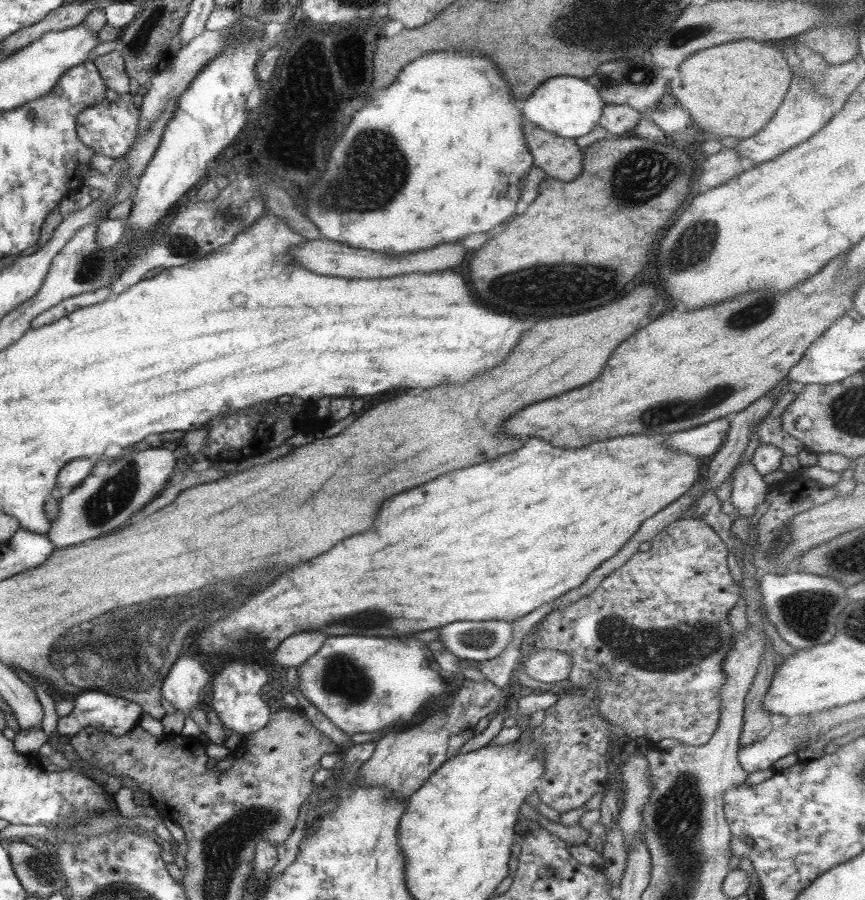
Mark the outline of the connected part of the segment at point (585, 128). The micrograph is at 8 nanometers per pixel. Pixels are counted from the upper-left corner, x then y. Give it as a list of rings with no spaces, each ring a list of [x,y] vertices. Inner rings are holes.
[[[559,76],[548,78],[533,93],[523,100],[520,109],[524,121],[533,122],[535,126],[563,138],[579,138],[585,136],[591,128],[598,125],[604,102],[594,86],[587,84],[585,79]]]

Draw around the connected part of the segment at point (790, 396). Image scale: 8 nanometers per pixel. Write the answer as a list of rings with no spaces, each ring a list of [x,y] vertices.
[[[785,391],[774,400],[773,407],[761,422],[757,424],[756,433],[759,444],[771,444],[782,452],[782,455],[788,454],[796,456],[803,450],[803,444],[797,438],[787,434],[781,426],[781,417],[783,411],[795,399],[796,394],[791,391]]]

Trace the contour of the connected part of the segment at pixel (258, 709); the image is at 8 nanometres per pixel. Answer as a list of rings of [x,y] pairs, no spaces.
[[[229,662],[223,666],[223,670],[213,678],[211,708],[217,713],[224,728],[242,736],[255,732],[267,724],[271,712],[259,697],[259,690],[265,684],[265,680],[267,680],[267,674],[255,664]]]

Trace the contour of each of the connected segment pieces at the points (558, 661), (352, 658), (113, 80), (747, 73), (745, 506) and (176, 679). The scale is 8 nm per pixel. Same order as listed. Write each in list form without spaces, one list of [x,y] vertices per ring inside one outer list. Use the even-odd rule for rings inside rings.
[[[539,650],[527,658],[523,671],[533,680],[553,684],[568,678],[571,665],[571,656],[567,652]]]
[[[333,636],[321,645],[317,654],[311,654],[297,667],[298,689],[317,710],[322,712],[335,726],[347,735],[366,732],[374,734],[381,728],[395,724],[407,724],[417,718],[423,710],[441,702],[447,696],[447,685],[426,642],[408,637],[365,638],[365,636]]]
[[[111,51],[94,58],[92,64],[103,79],[106,88],[114,90],[118,95],[130,93],[131,80],[125,72],[120,51]]]
[[[741,39],[727,42],[721,46],[713,46],[707,50],[699,50],[687,60],[683,60],[677,68],[677,75],[669,82],[672,96],[677,98],[691,120],[705,132],[711,132],[709,136],[731,136],[731,138],[745,139],[757,134],[769,118],[775,114],[787,92],[791,80],[791,70],[787,62],[783,60],[781,52],[765,46],[763,42],[755,42],[751,39]]]
[[[747,460],[741,461],[732,470],[731,477],[729,477],[731,492],[727,499],[735,509],[732,520],[741,516],[751,518],[758,504],[765,501],[764,498],[770,486],[761,477],[755,471],[751,461]]]
[[[193,654],[181,656],[166,674],[161,685],[161,697],[177,712],[187,715],[199,702],[199,690],[207,684],[207,672]]]

